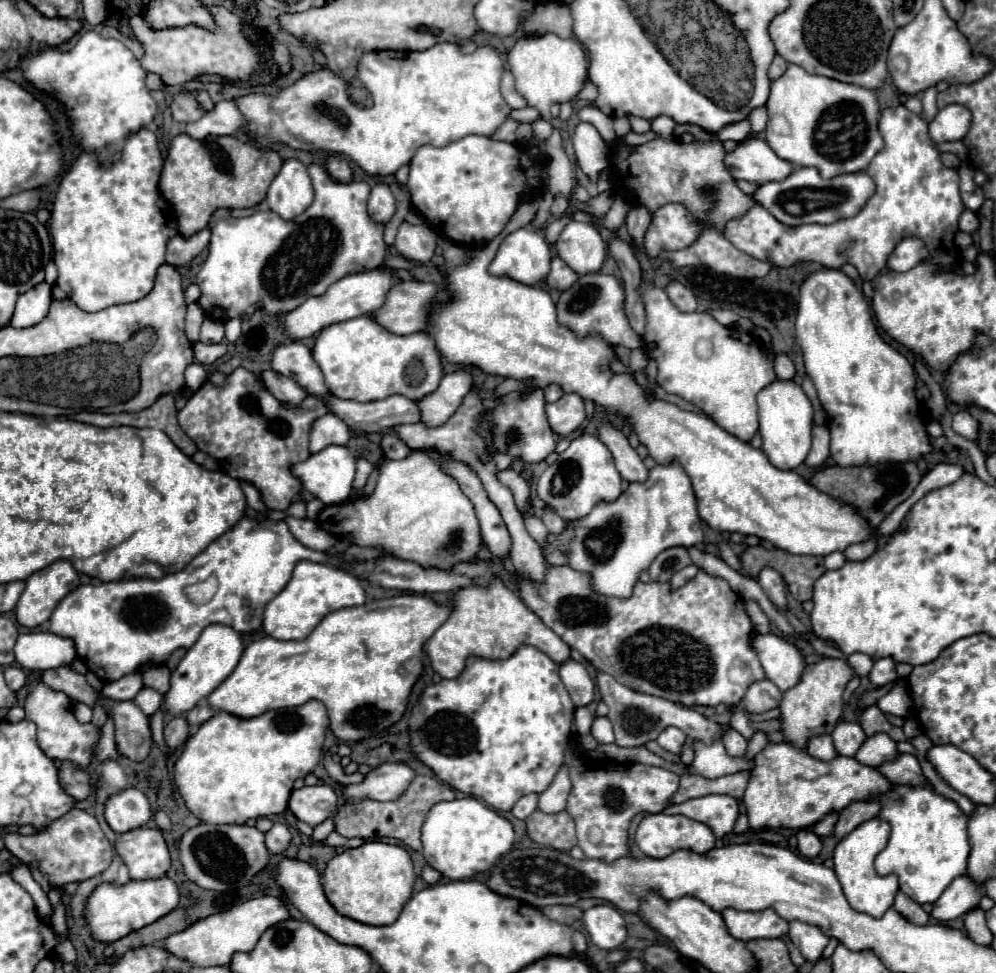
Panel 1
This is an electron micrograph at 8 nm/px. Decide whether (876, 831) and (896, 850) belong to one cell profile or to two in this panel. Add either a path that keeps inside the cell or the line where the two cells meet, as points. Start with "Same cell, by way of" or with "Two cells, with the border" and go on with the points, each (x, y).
Two cells, with the border (879, 817), (890, 823), (891, 832), (887, 846), (876, 856), (875, 869), (880, 876), (894, 873), (899, 880), (899, 891)

